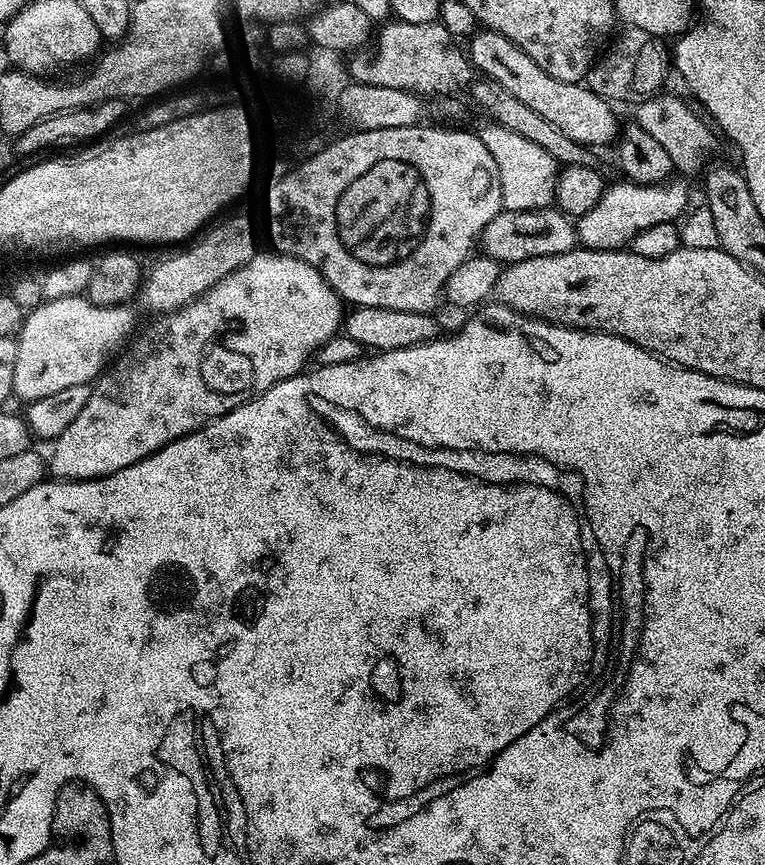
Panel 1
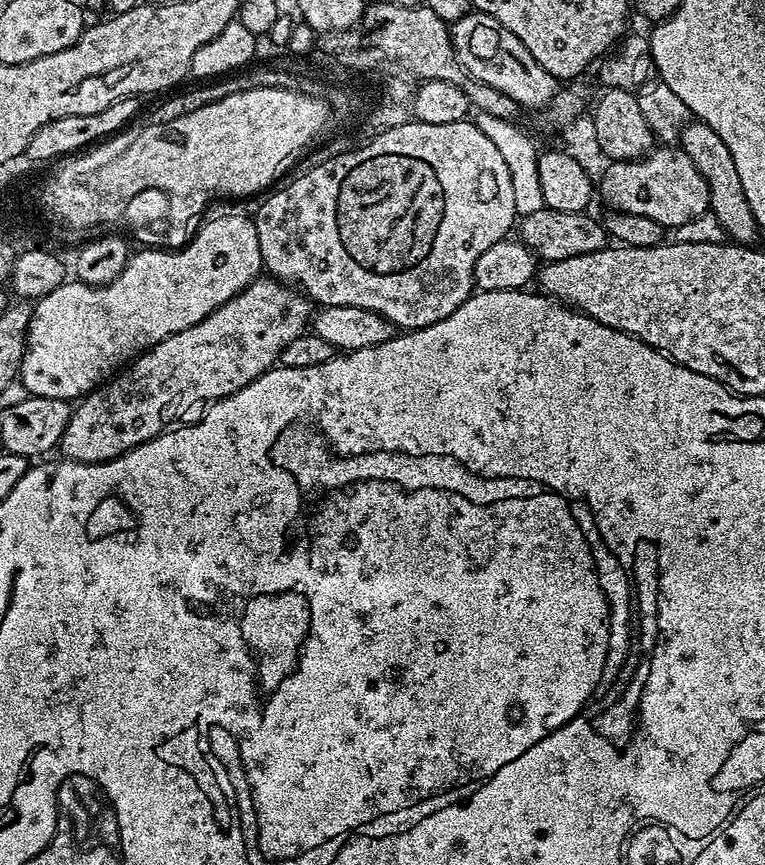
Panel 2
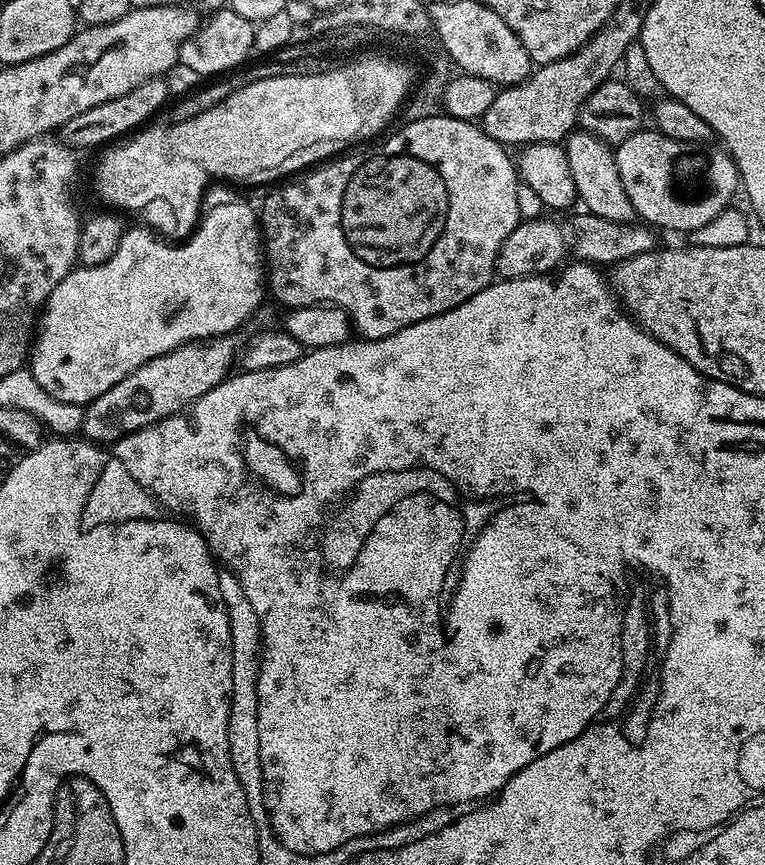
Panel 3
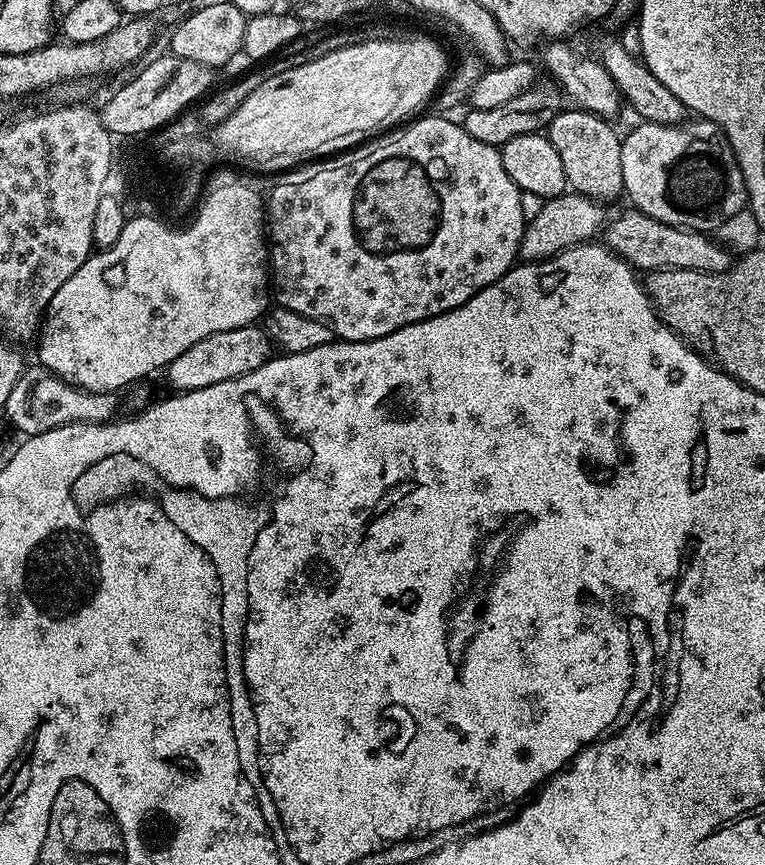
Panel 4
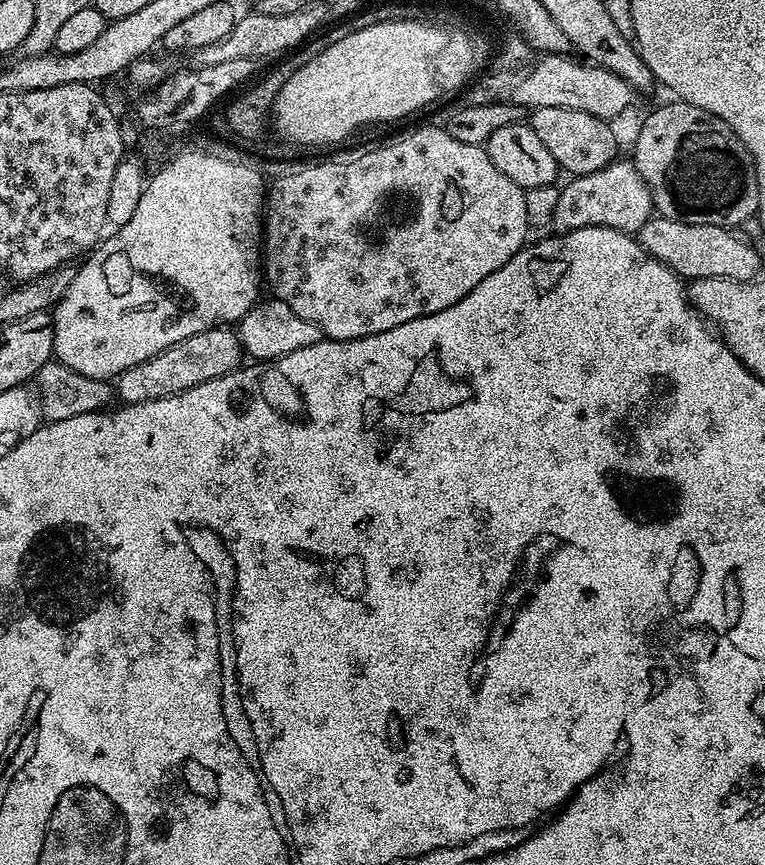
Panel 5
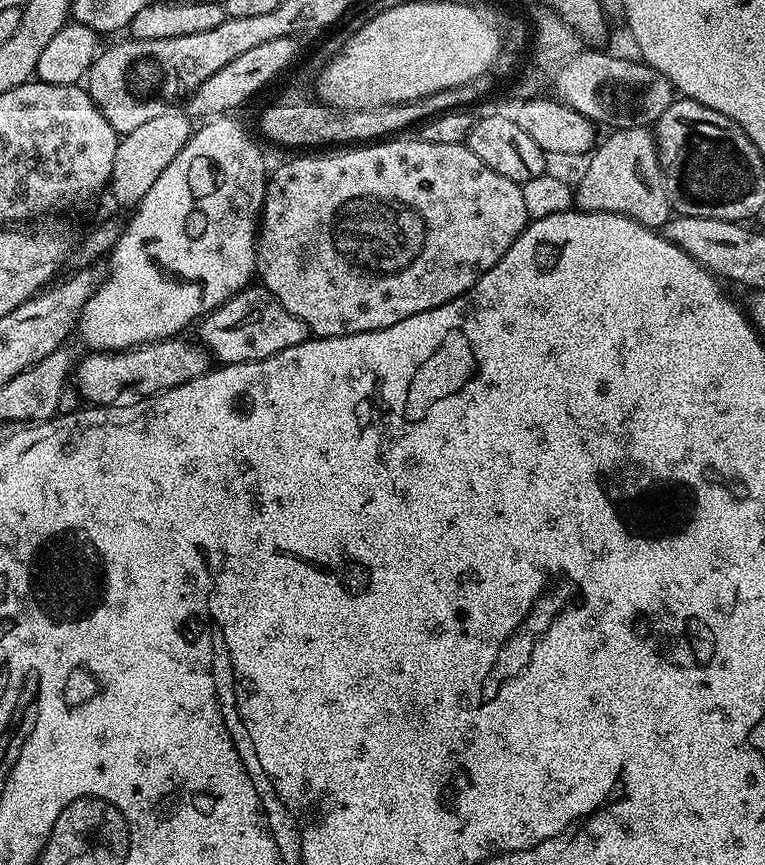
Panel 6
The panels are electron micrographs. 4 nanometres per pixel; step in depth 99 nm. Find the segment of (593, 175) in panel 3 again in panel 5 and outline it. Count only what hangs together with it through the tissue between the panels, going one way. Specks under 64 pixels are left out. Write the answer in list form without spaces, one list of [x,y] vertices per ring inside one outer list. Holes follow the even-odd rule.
[[[542,106],[530,112],[530,123],[534,134],[546,145],[546,150],[554,154],[557,169],[568,171],[572,176],[594,174],[617,159],[616,136],[612,124],[602,117],[584,113],[582,110],[564,109],[562,106]]]

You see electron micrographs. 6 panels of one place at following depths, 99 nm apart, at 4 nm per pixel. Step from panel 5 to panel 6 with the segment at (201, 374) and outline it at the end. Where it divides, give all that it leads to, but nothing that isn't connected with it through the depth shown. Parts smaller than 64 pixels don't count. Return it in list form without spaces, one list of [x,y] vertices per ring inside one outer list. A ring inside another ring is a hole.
[[[184,339],[155,340],[152,344],[140,344],[115,354],[88,354],[74,368],[74,388],[79,399],[102,408],[130,406],[142,398],[157,396],[160,392],[190,383],[203,372],[209,371],[210,353],[203,344],[191,344]]]

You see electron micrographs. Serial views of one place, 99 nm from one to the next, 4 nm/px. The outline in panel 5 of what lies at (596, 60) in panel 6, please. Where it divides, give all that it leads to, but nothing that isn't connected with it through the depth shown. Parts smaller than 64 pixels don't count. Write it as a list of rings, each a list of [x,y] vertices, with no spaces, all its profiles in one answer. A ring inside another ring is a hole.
[[[547,53],[541,55],[533,66],[525,71],[513,85],[510,100],[520,108],[541,108],[542,106],[562,106],[564,109],[582,110],[606,121],[614,120],[630,104],[634,90],[612,71],[598,67],[591,62],[572,60],[566,54]]]

